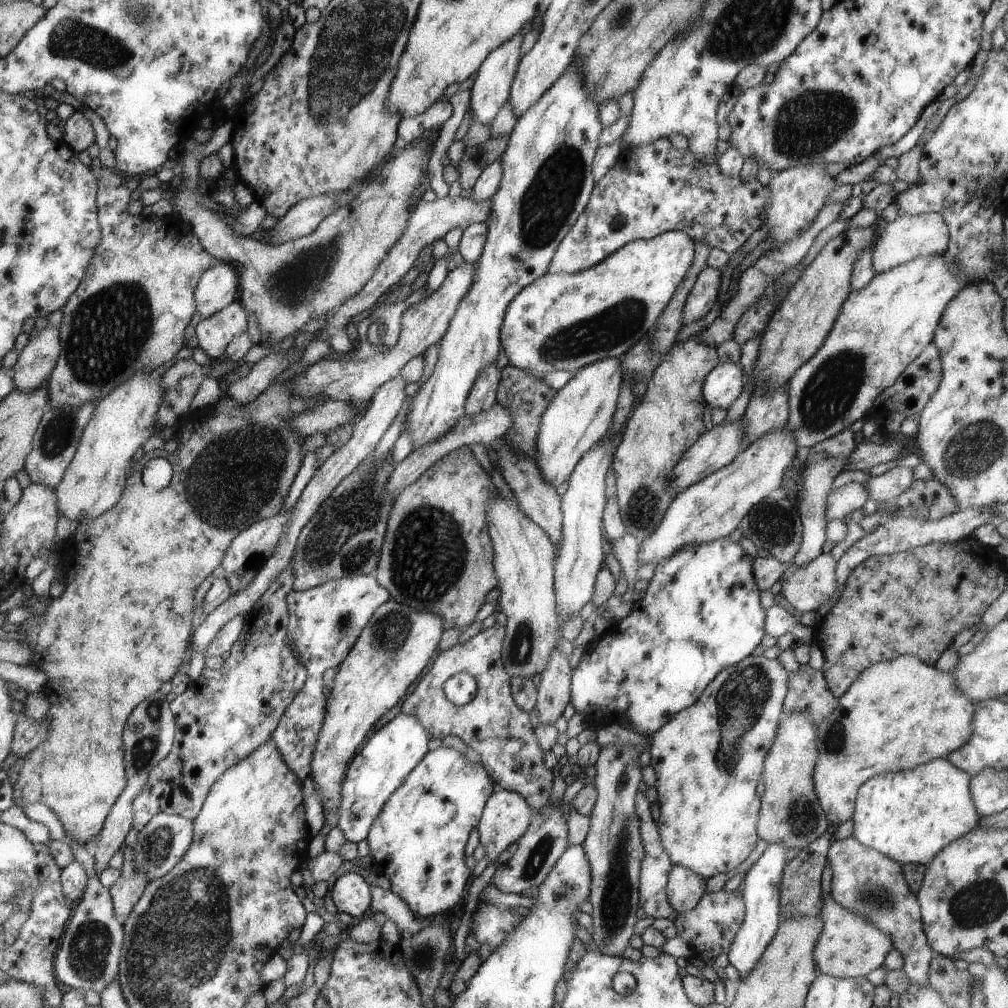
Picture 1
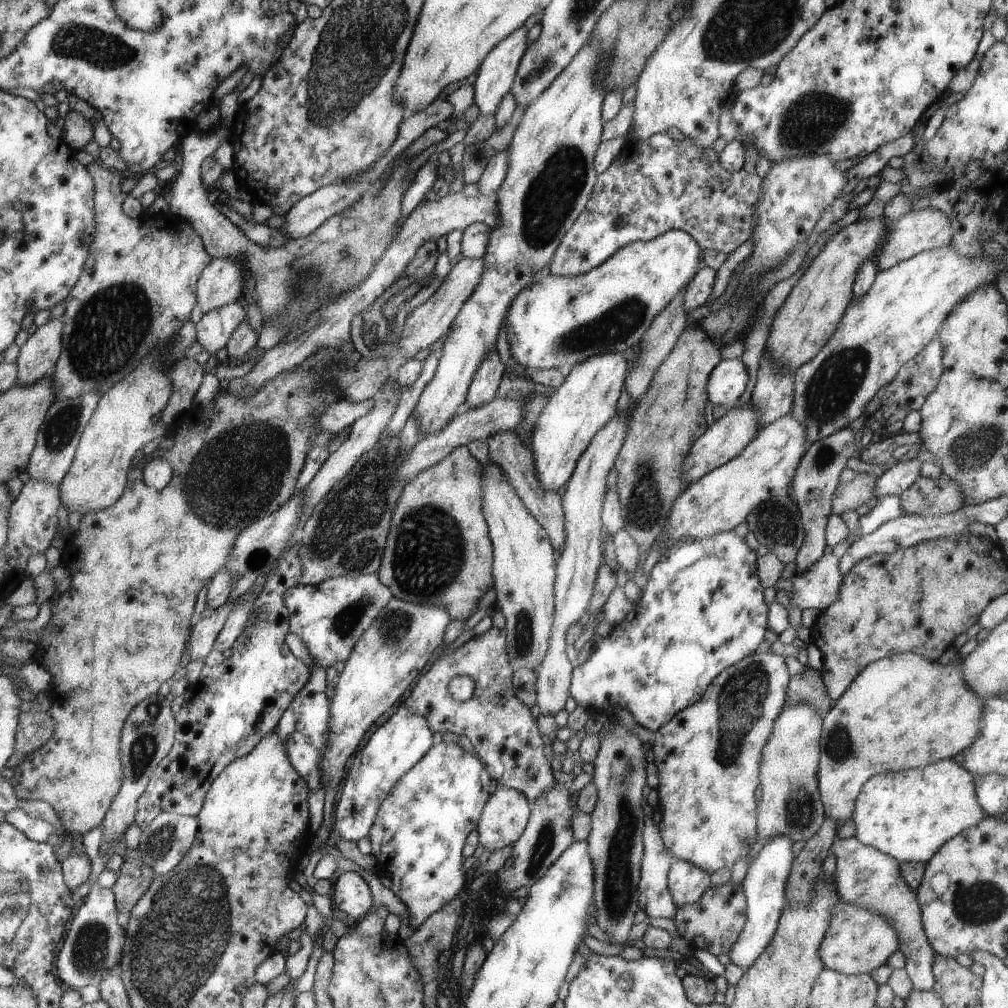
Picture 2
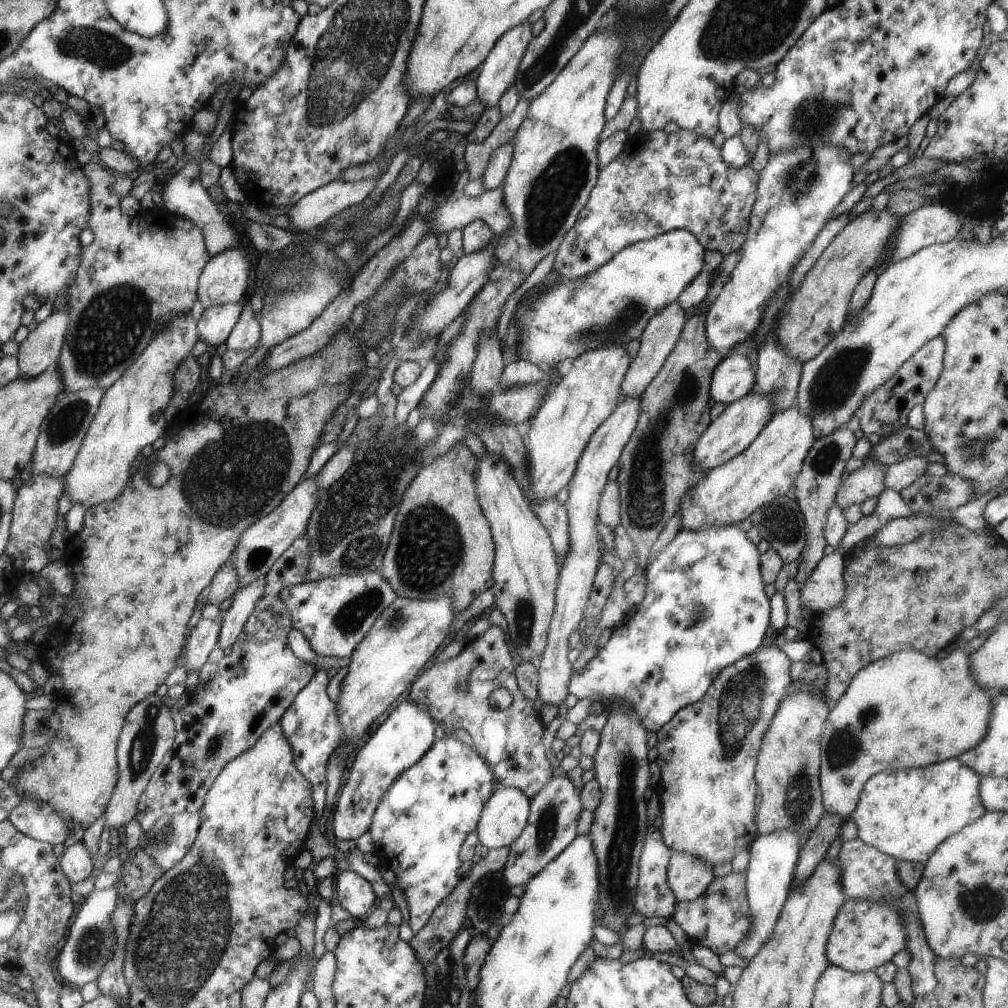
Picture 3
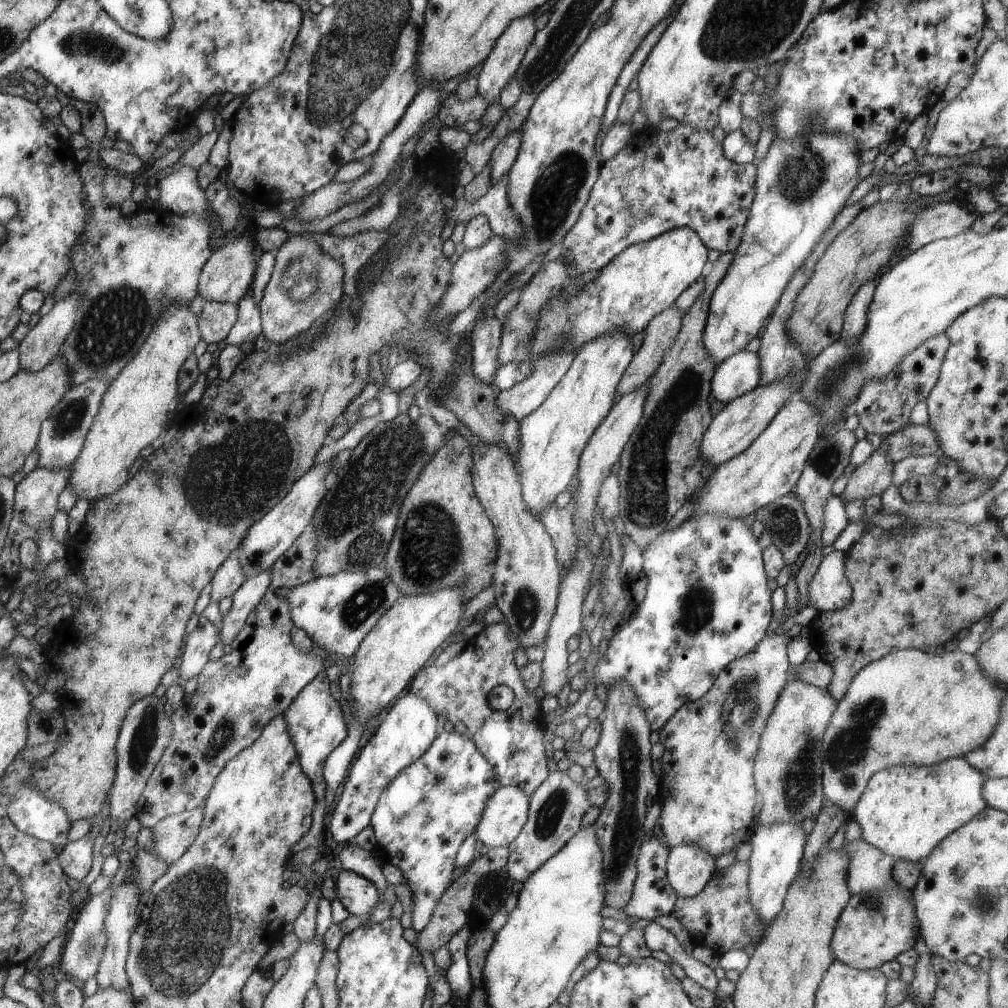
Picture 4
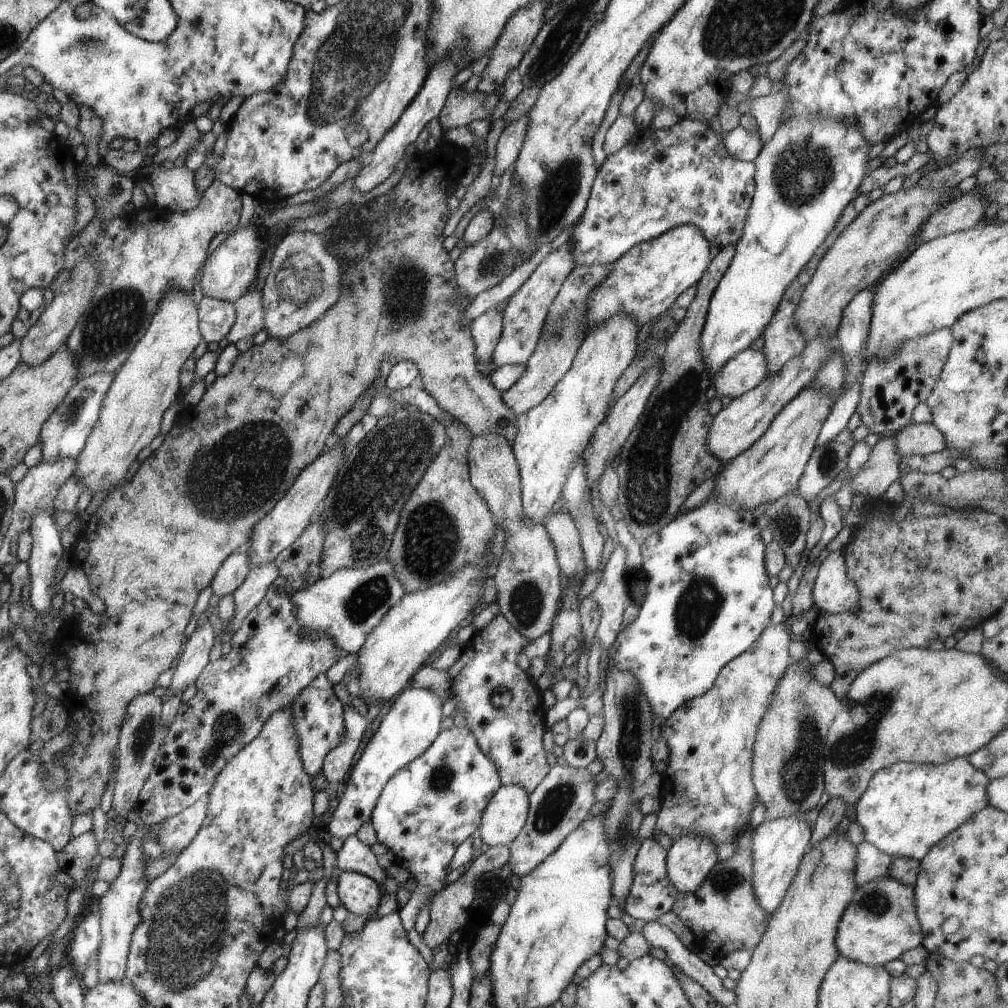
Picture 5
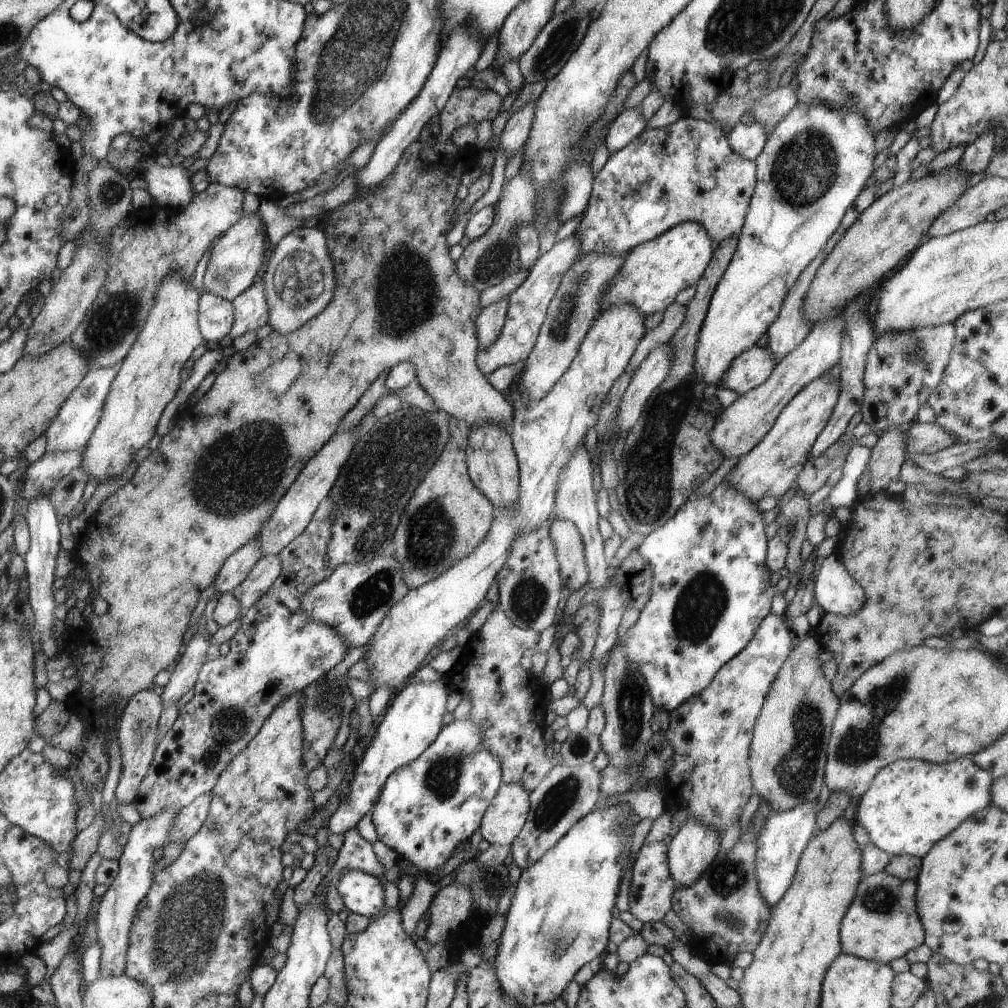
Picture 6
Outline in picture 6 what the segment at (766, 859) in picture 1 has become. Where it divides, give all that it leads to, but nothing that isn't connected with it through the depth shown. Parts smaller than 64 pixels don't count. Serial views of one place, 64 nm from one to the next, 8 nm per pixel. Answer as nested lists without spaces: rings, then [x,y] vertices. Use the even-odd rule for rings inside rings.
[[[818,801],[806,802],[798,808],[771,814],[765,819],[764,828],[757,838],[757,879],[760,881],[761,895],[773,909],[781,902],[782,896],[793,884],[800,864],[801,855],[809,847],[810,839],[816,834]]]

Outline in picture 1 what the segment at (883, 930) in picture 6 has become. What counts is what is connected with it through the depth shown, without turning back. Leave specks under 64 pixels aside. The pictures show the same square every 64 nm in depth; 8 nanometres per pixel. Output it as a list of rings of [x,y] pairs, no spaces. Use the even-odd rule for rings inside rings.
[[[828,863],[823,871],[821,882],[824,902],[820,916],[822,920],[825,920],[825,927],[814,951],[818,972],[838,978],[866,977],[872,970],[883,966],[886,956],[894,949],[893,937],[877,925],[870,924],[866,917],[858,916],[850,912],[850,909],[842,908],[842,905],[838,904],[830,894],[831,879],[832,869]]]

